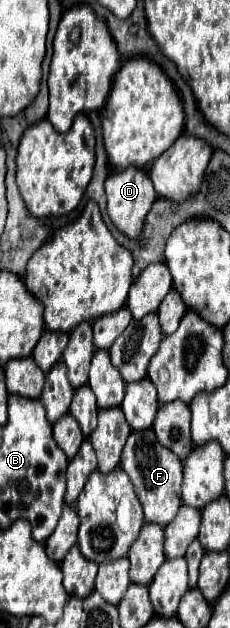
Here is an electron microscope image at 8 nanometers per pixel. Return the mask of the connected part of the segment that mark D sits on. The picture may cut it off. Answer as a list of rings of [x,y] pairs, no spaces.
[[[128,167],[106,179],[108,215],[116,229],[130,239],[136,239],[144,229],[144,219],[156,201],[154,185],[146,171]]]

